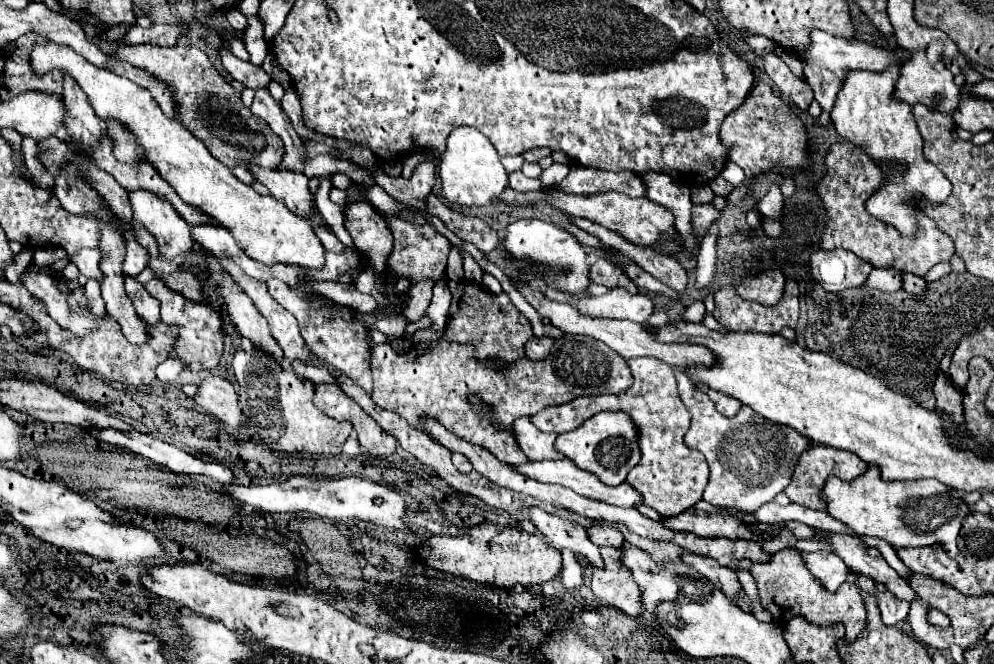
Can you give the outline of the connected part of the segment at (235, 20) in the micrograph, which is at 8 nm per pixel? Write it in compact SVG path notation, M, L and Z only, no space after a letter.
M231 9L231 11L227 11L227 21L231 23L233 29L239 29L239 31L243 31L243 29L249 27L249 19L247 19L239 9Z

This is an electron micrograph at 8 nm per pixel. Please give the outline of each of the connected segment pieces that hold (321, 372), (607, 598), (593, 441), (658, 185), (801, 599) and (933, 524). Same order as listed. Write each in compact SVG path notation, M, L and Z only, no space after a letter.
M291 363L289 367L303 377L309 377L315 383L335 383L333 375L329 375L325 369L315 369L315 367L309 367L309 365L303 365L303 363Z
M599 547L601 557L605 561L603 569L593 567L591 591L595 597L603 599L605 603L621 609L623 613L635 617L639 615L639 589L633 583L627 569L619 563L619 551L613 547Z
M601 411L595 417L589 417L581 427L569 433L561 433L555 441L557 451L573 459L577 467L595 473L605 485L619 485L625 481L627 473L641 461L639 453L639 427L627 413L621 411Z
M647 171L639 177L643 177L643 183L647 185L645 197L673 211L674 225L683 237L684 247L689 247L690 255L698 255L700 241L694 236L691 225L691 189L685 185L675 185L665 173Z
M797 549L777 551L767 563L753 563L751 575L757 581L761 603L773 613L777 623L789 621L791 617L787 615L803 615L815 625L831 625L833 621L839 621L847 629L847 641L853 641L865 627L865 603L859 595L859 587L853 581L845 581L835 593L827 593L827 589L811 577L811 571L805 569L801 551Z
M867 467L867 473L855 477L855 481L839 481L837 477L829 477L827 485L823 485L823 501L827 503L827 513L845 523L853 533L867 535L867 537L879 537L899 547L927 547L927 545L943 545L949 557L957 557L957 537L959 529L963 525L963 517L969 513L963 495L955 489L949 489L947 485L927 479L927 481L883 481L877 467Z

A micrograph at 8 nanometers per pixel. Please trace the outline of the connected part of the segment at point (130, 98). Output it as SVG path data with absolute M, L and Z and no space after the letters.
M53 41L33 47L31 65L35 73L49 73L55 67L71 73L71 77L87 93L87 99L95 109L97 117L113 117L127 123L137 133L139 143L145 149L147 161L159 171L165 181L171 183L177 195L185 203L211 215L219 225L227 227L249 257L261 263L287 263L301 265L307 269L323 267L325 249L315 237L309 221L299 219L283 203L275 201L275 197L259 195L251 185L241 183L229 167L211 157L209 149L193 133L187 133L187 129L183 129L177 121L169 119L147 89L107 69L91 65L73 49L57 45Z

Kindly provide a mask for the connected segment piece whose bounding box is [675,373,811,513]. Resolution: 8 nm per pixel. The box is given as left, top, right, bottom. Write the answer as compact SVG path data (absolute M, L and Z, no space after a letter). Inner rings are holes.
M675 373L675 377L677 377L679 395L681 395L685 407L689 409L689 413L693 415L691 427L685 435L685 443L691 449L701 451L711 469L709 485L703 491L703 501L707 501L715 507L735 507L745 513L751 513L751 511L759 509L763 503L773 501L775 495L781 493L789 485L793 467L795 467L799 455L811 445L811 441L805 439L803 435L799 435L791 427L777 425L777 423L767 421L765 417L755 415L745 405L741 407L741 411L735 417L727 419L717 413L715 405L711 405L711 399L707 397L707 393L699 391L687 379L685 373ZM741 429L751 429L751 457L745 457L745 453L741 451L741 445L735 445L731 441L733 433L741 433Z

